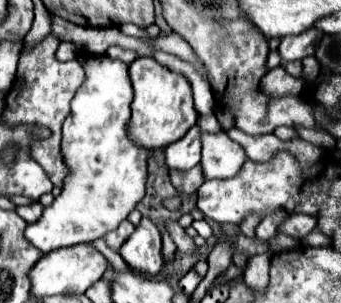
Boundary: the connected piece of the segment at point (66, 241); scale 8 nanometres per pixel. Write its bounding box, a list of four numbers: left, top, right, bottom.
[25,55,149,253]

